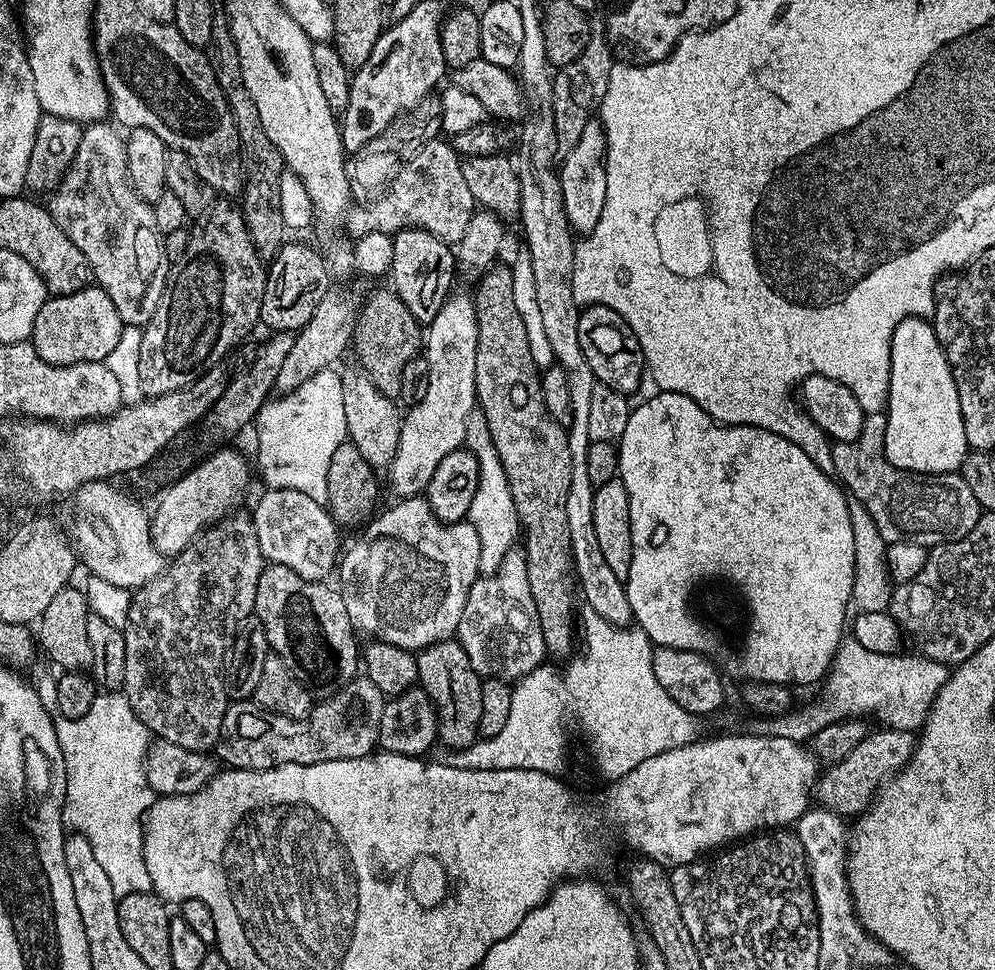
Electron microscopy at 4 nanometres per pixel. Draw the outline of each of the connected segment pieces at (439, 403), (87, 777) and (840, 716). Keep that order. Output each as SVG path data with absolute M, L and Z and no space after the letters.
M449 295L435 318L426 325L426 347L422 355L429 362L429 385L422 400L403 413L398 450L386 470L386 476L397 492L395 495L400 498L415 496L427 489L438 462L442 462L450 450L465 443L468 419L477 407L474 378L478 350L476 302L471 295L456 295Z
M44 672L34 687L42 706L54 722L58 746L66 762L64 818L72 832L81 832L94 850L102 870L110 878L117 897L151 892L150 874L144 861L144 818L154 793L144 769L150 733L122 694L97 695L94 706L82 718L66 718L58 710L57 677Z
M846 636L841 640L836 656L832 660L829 673L825 677L823 685L825 688L820 702L814 702L798 710L785 711L780 716L753 715L747 717L748 720L740 728L741 733L752 737L787 738L799 744L806 744L824 726L832 725L840 720L868 718L870 714L882 721L885 727L906 729L911 732L917 731L923 725L929 709L932 708L933 701L936 700L938 690L946 683L950 672L947 667L928 656L923 654L912 656L904 653L884 654L871 652L854 637Z

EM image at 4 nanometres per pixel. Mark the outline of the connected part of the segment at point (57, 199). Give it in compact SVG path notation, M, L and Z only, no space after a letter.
M92 122L81 131L74 160L51 193L54 222L68 233L70 242L82 250L95 283L114 302L125 325L149 324L158 310L156 275L165 259L162 234L152 223L154 210L142 199L126 177L126 140L108 122Z

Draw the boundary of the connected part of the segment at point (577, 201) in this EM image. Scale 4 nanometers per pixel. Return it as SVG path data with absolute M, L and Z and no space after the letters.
M593 118L582 130L578 143L569 152L563 153L558 175L562 186L562 206L573 233L592 232L594 226L598 226L598 218L602 218L602 210L606 206L608 175L604 169L604 151L607 149L604 128L600 125L599 119Z

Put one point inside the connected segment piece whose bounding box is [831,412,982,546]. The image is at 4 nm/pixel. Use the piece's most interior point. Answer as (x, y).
(921, 508)

